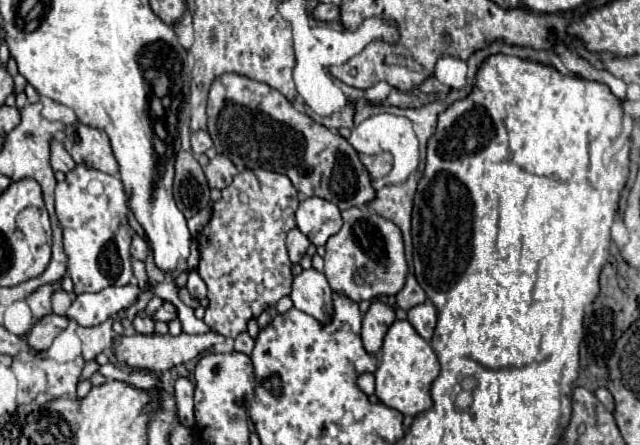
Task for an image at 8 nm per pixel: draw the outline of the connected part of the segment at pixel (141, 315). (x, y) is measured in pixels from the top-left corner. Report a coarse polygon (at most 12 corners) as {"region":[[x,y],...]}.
{"region":[[141,310],[133,318],[139,334],[151,334],[153,320]]}

